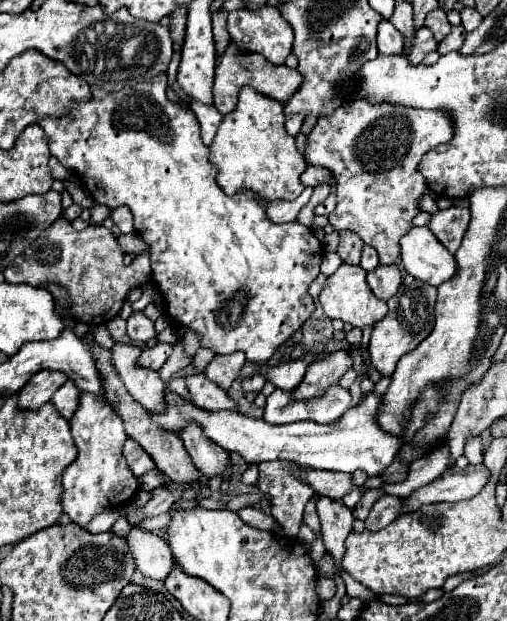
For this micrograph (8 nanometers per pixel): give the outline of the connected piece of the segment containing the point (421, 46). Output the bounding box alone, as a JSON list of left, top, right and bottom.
[406,28,438,64]

